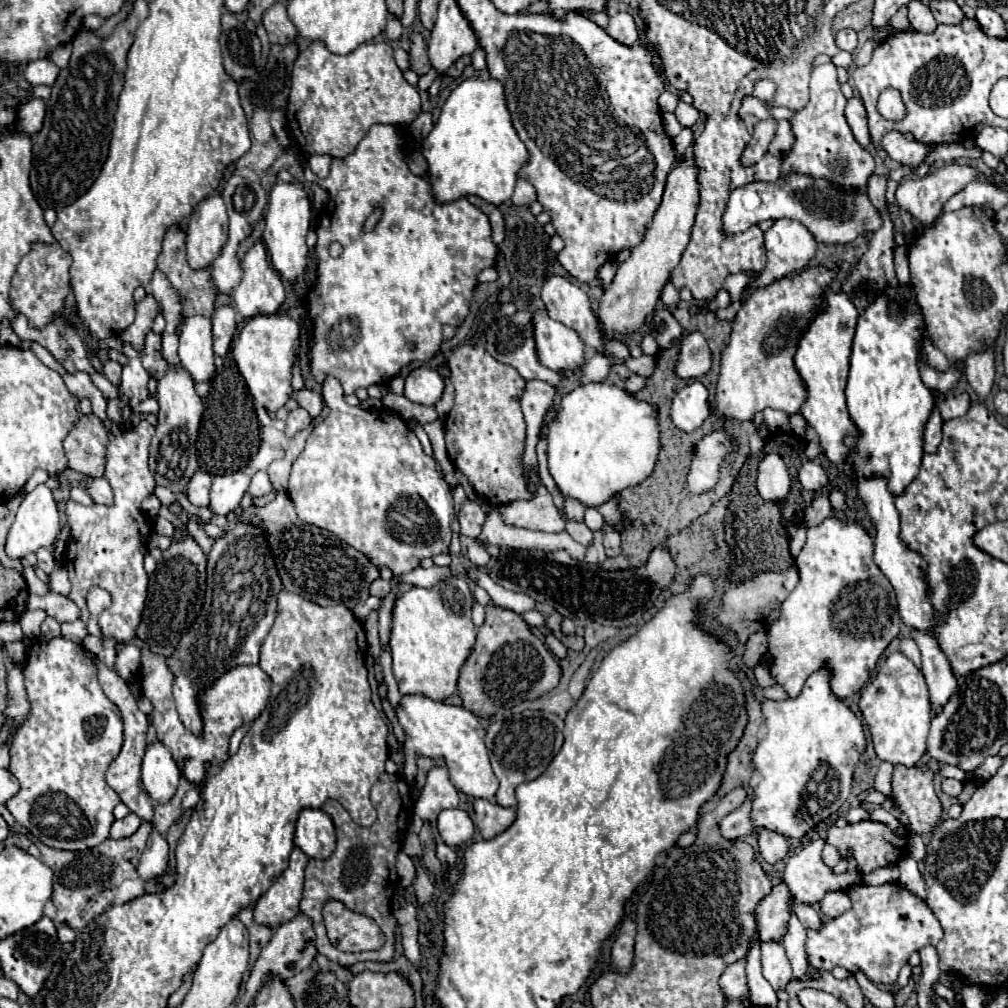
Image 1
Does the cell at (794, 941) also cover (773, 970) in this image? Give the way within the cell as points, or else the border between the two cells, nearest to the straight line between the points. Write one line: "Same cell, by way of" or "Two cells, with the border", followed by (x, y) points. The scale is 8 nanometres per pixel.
Two cells, with the border (781, 940), (781, 942), (783, 943), (783, 948), (786, 950), (786, 955), (788, 956), (788, 959), (790, 960), (793, 969), (793, 978)

